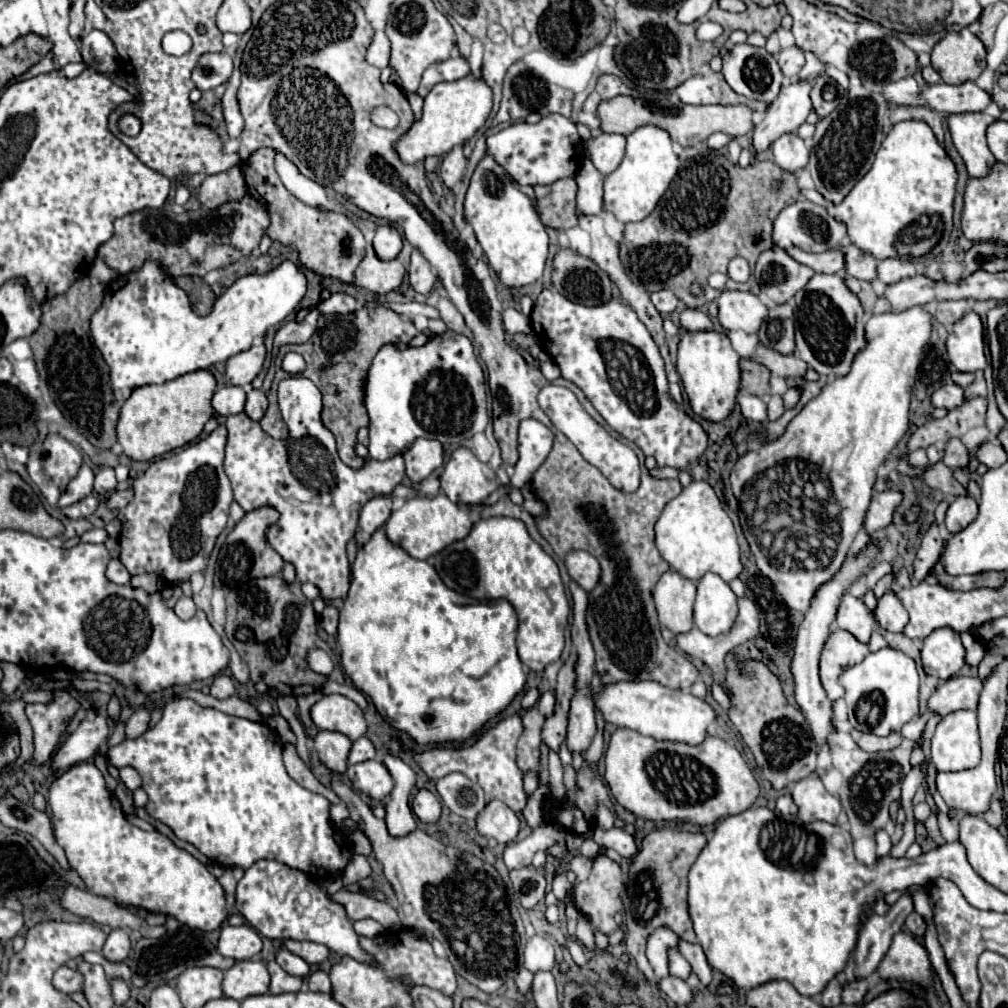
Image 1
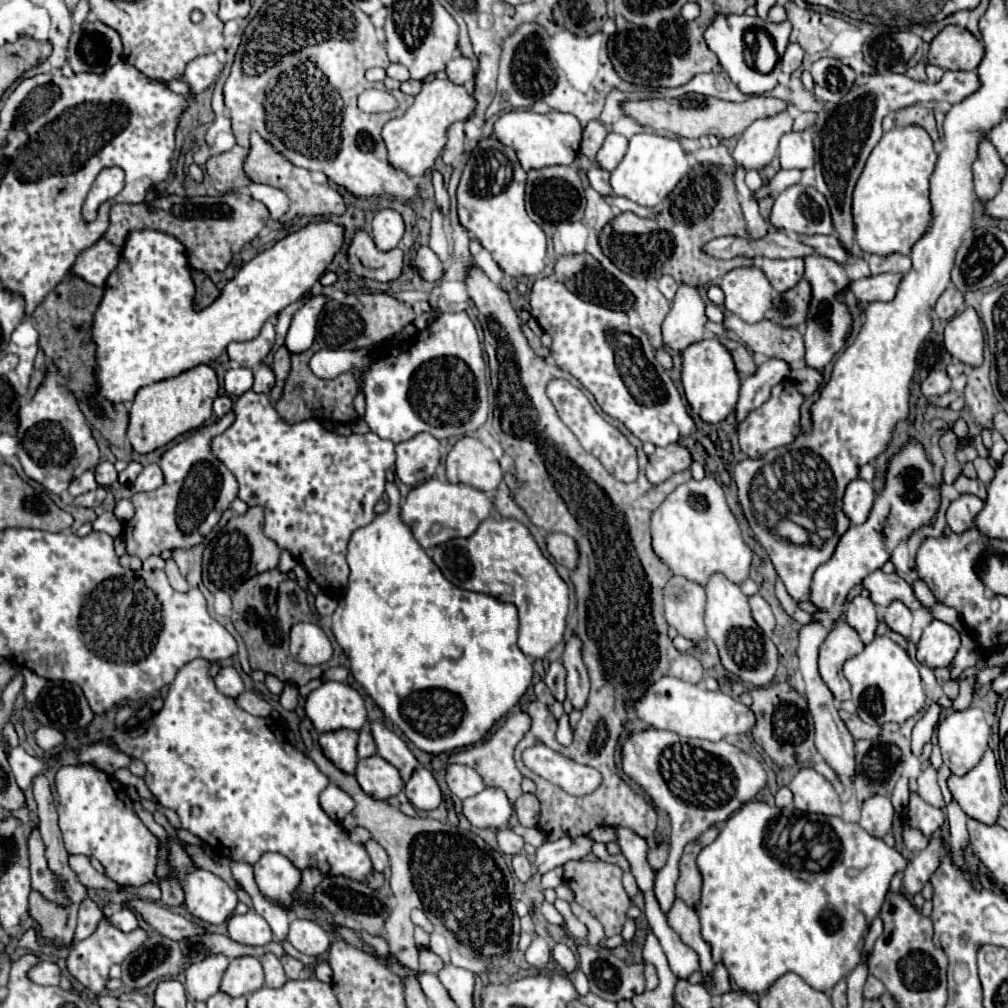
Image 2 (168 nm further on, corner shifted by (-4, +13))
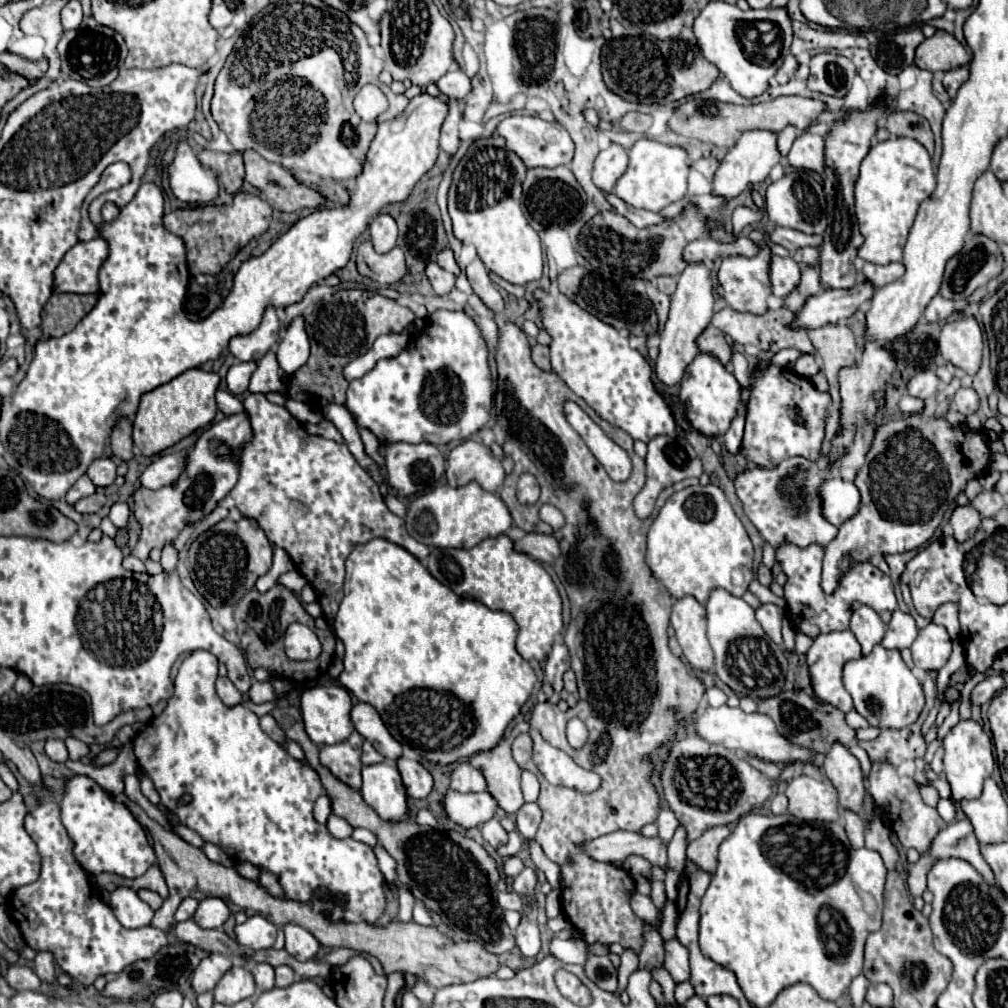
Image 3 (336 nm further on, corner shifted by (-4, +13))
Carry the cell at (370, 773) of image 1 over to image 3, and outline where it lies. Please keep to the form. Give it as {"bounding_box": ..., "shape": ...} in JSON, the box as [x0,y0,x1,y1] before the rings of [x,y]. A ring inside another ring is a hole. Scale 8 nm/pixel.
{"bounding_box":[362,763,408,821],"shape":[[[376,763],[362,769],[362,799],[384,821],[404,821],[408,813],[408,797],[394,763]]]}

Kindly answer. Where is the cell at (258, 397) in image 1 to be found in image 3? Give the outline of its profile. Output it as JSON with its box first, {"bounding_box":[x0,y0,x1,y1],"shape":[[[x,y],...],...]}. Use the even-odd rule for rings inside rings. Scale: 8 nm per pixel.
{"bounding_box":[250,351,286,395],"shape":[[[268,351],[258,361],[258,369],[252,373],[252,379],[250,379],[250,391],[252,393],[270,393],[270,391],[274,391],[274,393],[286,395],[286,385],[282,383],[280,367],[278,367],[274,351]]]}

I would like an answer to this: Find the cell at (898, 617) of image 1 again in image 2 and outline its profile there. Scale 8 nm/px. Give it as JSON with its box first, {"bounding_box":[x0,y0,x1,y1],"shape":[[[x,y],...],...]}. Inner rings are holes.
{"bounding_box":[884,601,912,637],"shape":[[[892,601],[888,607],[886,607],[886,613],[884,613],[884,621],[888,623],[888,627],[904,637],[910,635],[910,625],[912,625],[912,613],[910,609],[902,603],[902,601]]]}

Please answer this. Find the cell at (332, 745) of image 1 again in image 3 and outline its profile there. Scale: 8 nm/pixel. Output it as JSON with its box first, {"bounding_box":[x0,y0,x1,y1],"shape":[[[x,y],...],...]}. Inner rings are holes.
{"bounding_box":[320,731,363,789],"shape":[[[354,731],[347,741],[336,743],[336,745],[326,745],[320,749],[320,761],[322,765],[326,765],[330,769],[330,773],[334,773],[336,779],[340,779],[342,783],[350,785],[352,789],[361,788],[361,746],[363,737]]]}

